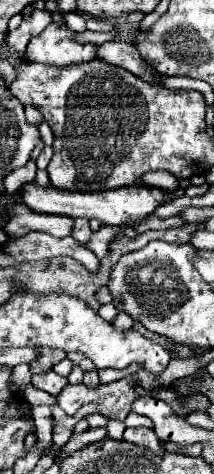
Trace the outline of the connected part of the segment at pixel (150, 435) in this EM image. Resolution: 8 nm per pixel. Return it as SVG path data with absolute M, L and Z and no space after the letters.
M127 428L123 434L123 440L137 444L141 448L147 448L155 454L165 454L165 442L155 434L155 430L151 428Z

